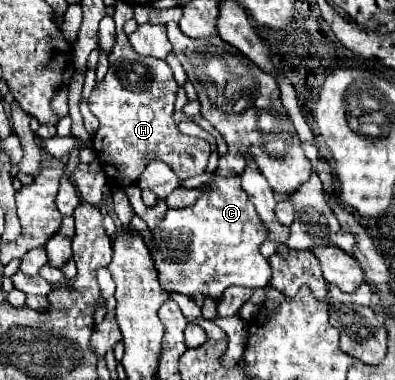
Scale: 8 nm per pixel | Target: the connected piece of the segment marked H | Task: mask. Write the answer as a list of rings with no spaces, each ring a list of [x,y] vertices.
[[[117,27],[117,43],[113,47],[113,53],[109,55],[109,71],[107,71],[105,79],[91,91],[91,97],[87,101],[91,113],[99,119],[99,129],[95,131],[91,143],[93,143],[95,155],[101,163],[105,177],[111,181],[113,187],[125,189],[125,187],[137,183],[137,177],[141,177],[141,173],[145,171],[145,165],[153,159],[165,161],[179,179],[187,179],[187,177],[205,173],[207,159],[211,153],[209,143],[203,139],[179,133],[177,123],[173,121],[175,93],[177,93],[177,83],[173,79],[169,65],[161,59],[141,57],[139,53],[135,53],[129,39],[125,37],[123,27]]]

